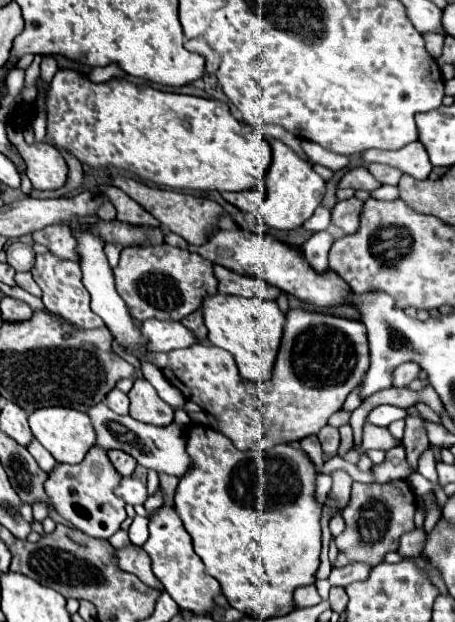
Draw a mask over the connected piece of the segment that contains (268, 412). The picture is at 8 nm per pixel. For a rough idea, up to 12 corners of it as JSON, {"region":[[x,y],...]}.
{"region":[[305,309],[267,383],[209,343],[147,353],[241,451],[317,435],[363,381],[363,323]]}

